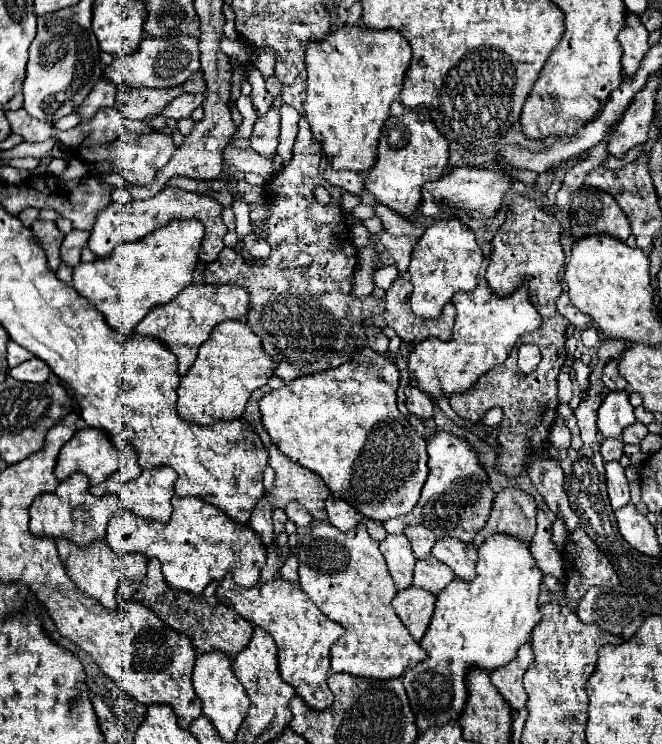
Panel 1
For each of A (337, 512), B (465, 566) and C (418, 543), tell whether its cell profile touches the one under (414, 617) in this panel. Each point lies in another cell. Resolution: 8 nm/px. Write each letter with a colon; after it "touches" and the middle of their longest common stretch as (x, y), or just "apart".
A: apart
B: apart
C: apart

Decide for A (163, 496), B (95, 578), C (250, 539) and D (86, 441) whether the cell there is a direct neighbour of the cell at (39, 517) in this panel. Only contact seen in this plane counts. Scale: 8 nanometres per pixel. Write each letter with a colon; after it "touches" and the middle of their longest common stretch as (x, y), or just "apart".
A: touches (93, 493)
B: touches (77, 543)
C: touches (108, 521)
D: touches (78, 471)

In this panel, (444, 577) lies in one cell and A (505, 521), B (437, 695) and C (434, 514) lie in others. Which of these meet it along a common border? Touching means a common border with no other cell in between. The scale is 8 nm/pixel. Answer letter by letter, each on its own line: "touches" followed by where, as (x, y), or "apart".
A: apart
B: touches (446, 586)
C: apart

